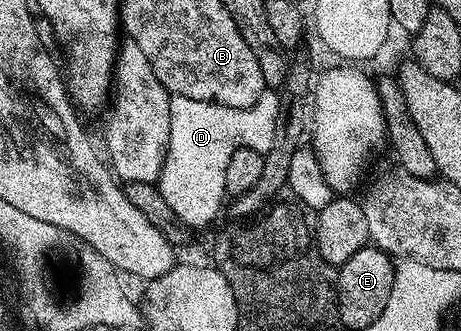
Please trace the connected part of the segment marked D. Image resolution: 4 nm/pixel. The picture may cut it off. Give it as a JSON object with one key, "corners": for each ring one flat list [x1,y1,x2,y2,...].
{"corners":[[268,88,254,105,246,108,230,108,217,102,190,100,186,96,170,97,170,144,166,152,166,160,162,164,162,172,158,185,162,200,178,216,178,220,189,228,206,226,214,218,222,214,226,202,224,185,226,184,226,164,238,148,250,148,260,154,265,154,274,141,274,128,278,124,280,111,280,94,275,89]]}

